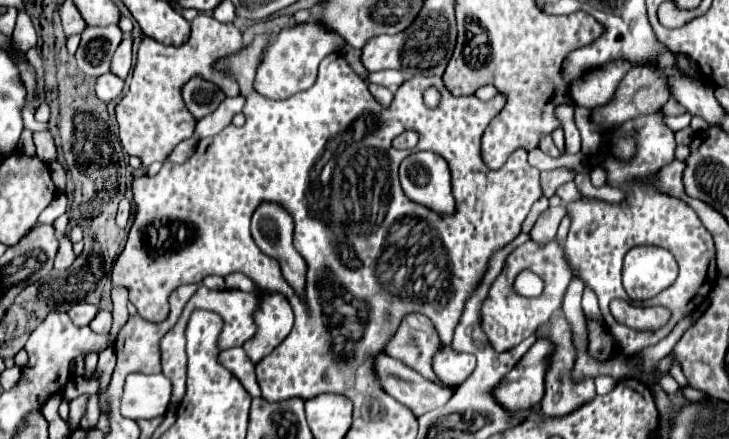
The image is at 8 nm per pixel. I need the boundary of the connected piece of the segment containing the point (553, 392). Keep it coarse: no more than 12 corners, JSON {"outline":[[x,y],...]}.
{"outline":[[555,315],[535,331],[553,345],[541,411],[561,417],[595,397],[591,377],[573,381],[571,323]]}

